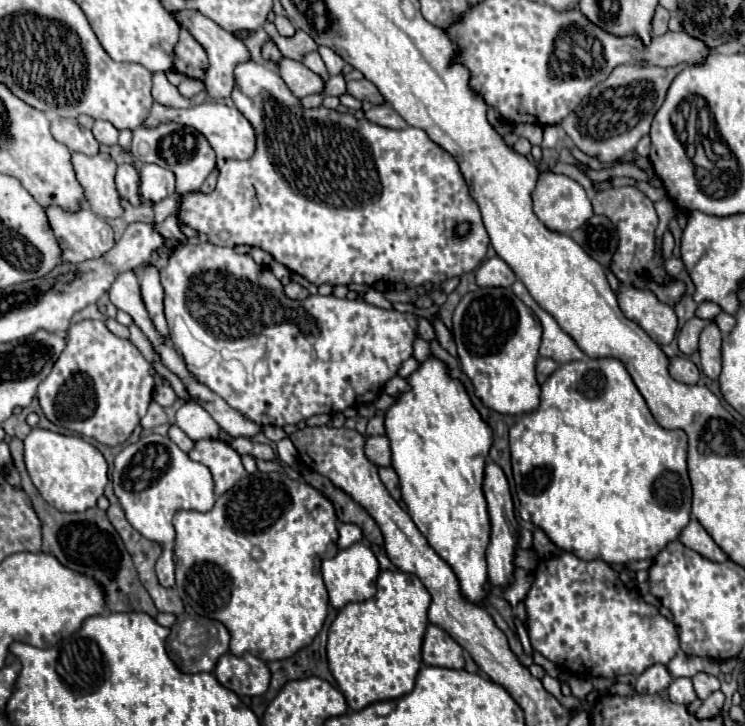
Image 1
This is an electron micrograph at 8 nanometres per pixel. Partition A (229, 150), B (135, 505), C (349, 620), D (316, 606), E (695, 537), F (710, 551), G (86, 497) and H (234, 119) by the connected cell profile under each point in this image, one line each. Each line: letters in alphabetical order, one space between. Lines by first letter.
A H
B
C
D
E F
G

